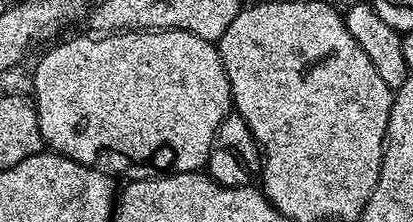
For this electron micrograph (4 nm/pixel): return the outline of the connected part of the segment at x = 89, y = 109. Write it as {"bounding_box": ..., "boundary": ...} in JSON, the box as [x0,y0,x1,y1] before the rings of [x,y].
{"bounding_box":[32,30,232,180],"boundary":[[[132,30],[129,32],[110,32],[105,36],[90,36],[94,38],[70,38],[67,42],[62,42],[59,46],[54,46],[42,59],[38,62],[38,67],[34,70],[34,91],[32,97],[34,99],[34,107],[38,113],[40,120],[40,132],[42,133],[43,143],[53,153],[63,154],[72,160],[76,160],[85,166],[98,166],[101,163],[102,153],[107,150],[110,154],[119,154],[120,157],[126,158],[126,178],[130,180],[137,180],[139,178],[157,178],[159,174],[187,174],[193,170],[201,171],[203,167],[210,161],[210,149],[212,148],[212,140],[216,136],[216,128],[220,128],[220,124],[224,120],[224,116],[232,113],[232,99],[230,97],[230,85],[228,84],[228,76],[224,72],[224,64],[218,55],[218,47],[213,42],[208,40],[200,40],[200,36],[196,36],[192,32],[184,32],[183,30]]]}

